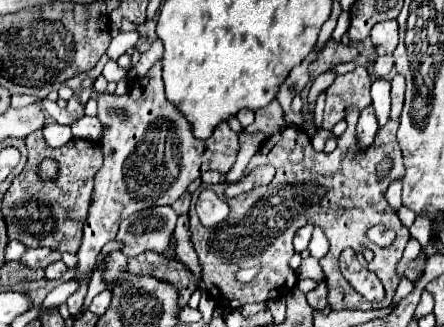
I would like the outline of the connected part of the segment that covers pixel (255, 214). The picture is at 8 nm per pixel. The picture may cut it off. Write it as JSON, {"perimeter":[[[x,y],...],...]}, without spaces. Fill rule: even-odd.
{"perimeter":[[[349,108],[345,122],[347,130],[343,136],[337,138],[337,147],[331,154],[315,152],[311,148],[311,140],[305,134],[303,128],[283,128],[275,136],[267,138],[259,152],[251,158],[249,170],[257,164],[273,164],[275,176],[269,186],[249,190],[237,198],[227,198],[231,212],[227,220],[223,220],[217,228],[205,228],[197,214],[195,214],[195,202],[199,190],[191,198],[191,210],[189,210],[189,230],[191,230],[191,242],[199,256],[199,264],[203,268],[203,280],[207,284],[207,290],[211,298],[223,306],[223,308],[237,308],[247,302],[267,302],[271,298],[281,298],[287,294],[287,260],[293,256],[293,232],[299,230],[305,224],[319,226],[327,240],[329,240],[329,252],[323,258],[323,274],[327,284],[327,302],[331,310],[377,310],[391,304],[399,274],[397,274],[397,262],[403,256],[405,244],[407,244],[407,228],[401,224],[395,210],[391,210],[389,202],[385,200],[385,192],[389,184],[405,175],[403,156],[399,144],[397,144],[397,128],[399,120],[389,120],[377,134],[375,142],[361,154],[357,154],[357,142],[355,142],[355,124],[359,118],[357,108]],[[383,158],[393,158],[393,168],[387,178],[377,180],[375,176],[375,164],[379,164]],[[383,224],[391,230],[395,230],[395,252],[385,252],[383,248],[375,246],[365,236],[367,228]],[[363,247],[373,250],[373,259],[370,263],[362,255]],[[345,248],[353,248],[357,252],[357,258],[361,265],[377,274],[385,288],[385,300],[373,304],[367,302],[363,296],[359,296],[353,288],[349,288],[347,280],[339,272],[339,256]],[[259,266],[259,274],[249,284],[237,282],[235,272],[241,268]]]}

